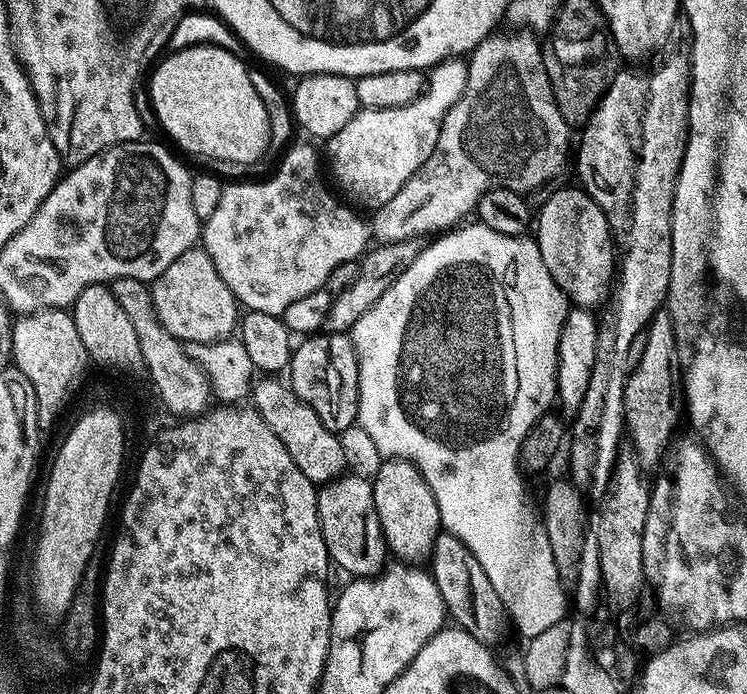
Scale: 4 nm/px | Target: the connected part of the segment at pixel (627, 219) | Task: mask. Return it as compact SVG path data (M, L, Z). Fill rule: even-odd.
M672 56L665 64L660 64L652 73L635 72L632 68L624 68L613 71L608 88L604 91L604 97L596 104L596 109L592 111L592 116L587 124L583 125L580 136L580 149L575 149L574 164L576 160L576 172L580 175L579 183L590 199L606 214L608 228L612 232L612 243L618 253L618 275L614 280L614 291L610 296L610 303L616 308L620 308L620 340L616 340L616 360L612 364L620 364L624 360L624 355L630 353L630 342L638 338L640 332L647 329L648 323L652 321L652 316L661 309L668 297L668 287L670 286L670 270L672 269L672 207L674 206L674 190L676 189L676 179L680 173L680 162L684 157L684 143L687 140L688 130L688 90L690 87L690 64L687 59L679 60Z

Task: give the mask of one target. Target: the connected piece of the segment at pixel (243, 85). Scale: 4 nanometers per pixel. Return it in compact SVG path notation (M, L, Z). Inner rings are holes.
M210 44L183 48L169 55L165 55L155 65L156 73L155 68L151 73L152 108L161 126L168 131L169 138L178 147L185 148L192 156L225 160L228 164L252 164L264 151L269 151L270 132L265 107L258 98L258 92L254 90L254 84L250 82L249 65L244 65L239 55Z

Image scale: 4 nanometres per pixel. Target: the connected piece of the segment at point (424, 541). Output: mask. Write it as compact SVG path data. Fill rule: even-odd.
M407 458L385 459L374 473L372 493L380 519L380 531L384 534L387 547L391 551L393 548L400 555L397 557L408 562L418 561L419 556L427 557L442 525L434 494L415 463Z

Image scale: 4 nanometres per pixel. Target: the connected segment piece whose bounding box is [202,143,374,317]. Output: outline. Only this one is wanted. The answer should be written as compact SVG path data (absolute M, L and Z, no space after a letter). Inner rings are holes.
M293 143L291 147L283 153L285 156L284 161L280 164L280 169L278 169L269 180L260 180L257 184L231 185L229 183L227 187L225 187L222 199L218 202L214 214L210 214L210 218L203 221L202 224L202 246L210 254L214 266L218 270L218 274L222 274L222 282L226 282L226 286L230 286L230 290L236 296L237 301L239 301L245 309L253 312L261 312L262 314L274 314L279 317L283 317L284 312L290 306L294 306L294 302L298 302L300 298L306 298L307 296L315 297L317 295L316 291L331 278L332 271L334 271L335 268L339 268L340 270L353 262L359 261L369 247L368 239L371 241L374 236L373 229L370 227L367 219L363 220L354 209L347 208L344 204L339 204L339 202L332 197L331 190L324 185L324 180L320 177L320 160L316 157L315 150L308 144L295 144L296 143Z

